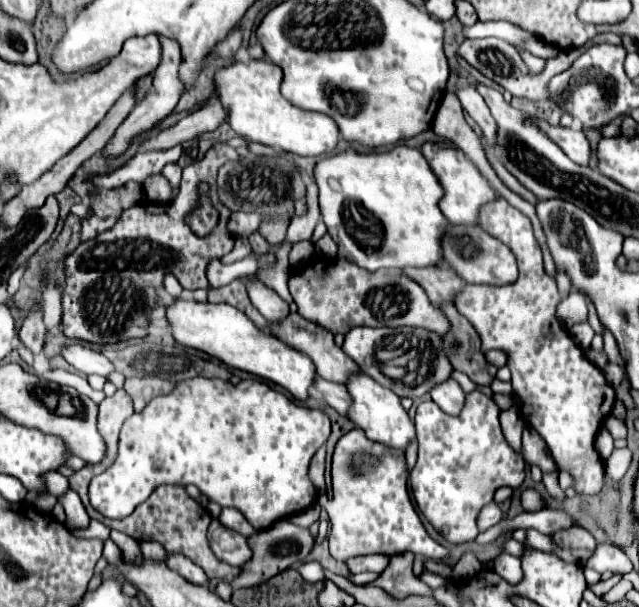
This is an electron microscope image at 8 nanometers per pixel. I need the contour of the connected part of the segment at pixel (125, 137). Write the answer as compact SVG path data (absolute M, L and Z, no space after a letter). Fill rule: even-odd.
M161 38L161 46L163 46L163 58L161 58L161 66L153 72L153 86L151 90L145 94L145 98L133 108L133 112L129 114L129 118L125 118L125 122L117 128L113 140L103 148L103 154L109 154L109 156L117 156L121 152L127 150L127 146L131 144L131 140L149 130L151 126L155 126L157 122L161 122L167 114L171 114L181 98L181 94L187 90L185 84L181 84L181 78L179 78L179 66L183 62L183 54L181 54L181 46L177 40L169 40L169 38Z

